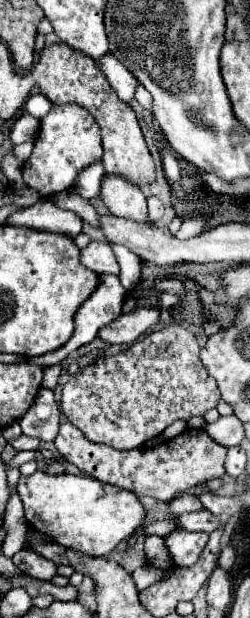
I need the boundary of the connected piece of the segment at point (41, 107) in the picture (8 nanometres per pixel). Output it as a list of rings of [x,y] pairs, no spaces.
[[[33,94],[29,100],[27,100],[27,104],[25,104],[25,112],[29,112],[31,116],[37,116],[37,118],[43,118],[43,116],[47,116],[47,112],[51,110],[51,102],[45,98],[45,96],[41,96],[41,94]]]

